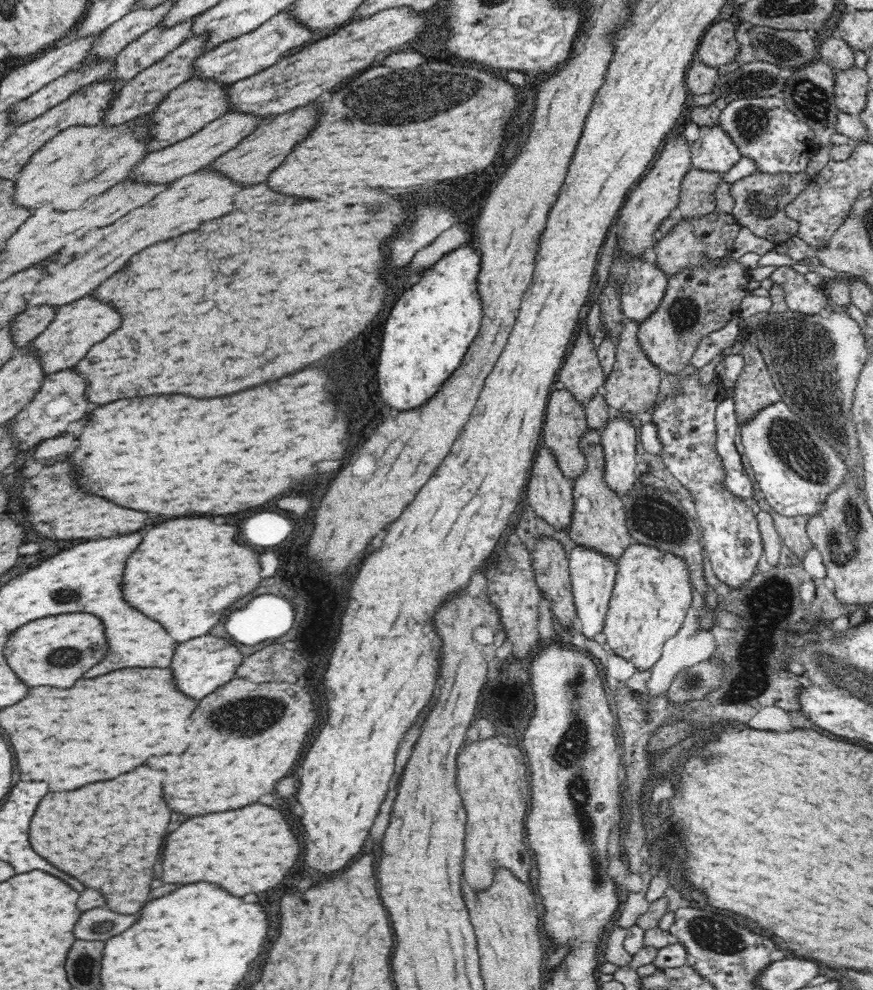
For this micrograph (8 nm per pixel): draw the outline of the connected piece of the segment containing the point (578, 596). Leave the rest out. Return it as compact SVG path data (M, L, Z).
M576 544L569 553L569 573L571 574L571 589L573 599L582 622L581 632L588 638L593 638L604 628L604 618L608 610L609 600L615 585L617 561L612 560L604 552Z

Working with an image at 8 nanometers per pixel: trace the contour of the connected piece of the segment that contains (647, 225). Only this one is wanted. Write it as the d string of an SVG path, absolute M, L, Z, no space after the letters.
M676 131L672 136L668 136L662 151L658 153L658 158L654 159L653 167L640 178L637 187L630 190L619 211L614 226L618 231L617 242L621 244L621 250L631 254L644 254L646 248L654 246L657 240L652 233L656 232L662 220L670 217L670 212L678 205L682 178L690 170L690 165L690 145L683 132Z

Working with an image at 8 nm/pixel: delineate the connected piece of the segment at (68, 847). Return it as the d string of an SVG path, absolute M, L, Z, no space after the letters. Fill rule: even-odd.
M140 766L128 774L122 774L120 778L114 778L114 780L108 780L108 782L94 782L94 784L88 784L88 786L82 786L80 790L72 790L72 792L48 792L46 798L42 798L42 802L38 804L36 808L36 814L32 818L32 824L30 824L30 846L36 854L40 854L44 860L48 860L52 866L56 866L58 870L64 870L68 872L70 876L74 876L76 880L80 880L84 886L88 888L98 888L98 890L110 890L110 892L100 892L104 898L106 898L106 908L110 908L112 912L118 912L118 914L134 914L138 912L148 900L150 900L150 882L154 878L154 866L156 866L156 860L158 860L158 854L164 842L164 836L166 836L166 826L170 824L170 810L162 798L162 780L164 780L164 772L162 770L154 770L154 768L148 768L148 766Z

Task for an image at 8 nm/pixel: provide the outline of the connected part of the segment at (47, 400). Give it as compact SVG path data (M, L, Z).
M61 370L46 376L36 396L7 423L6 433L10 435L18 452L31 450L43 440L64 432L68 424L84 418L88 410L92 410L92 404L86 400L86 386L88 382L72 370Z

